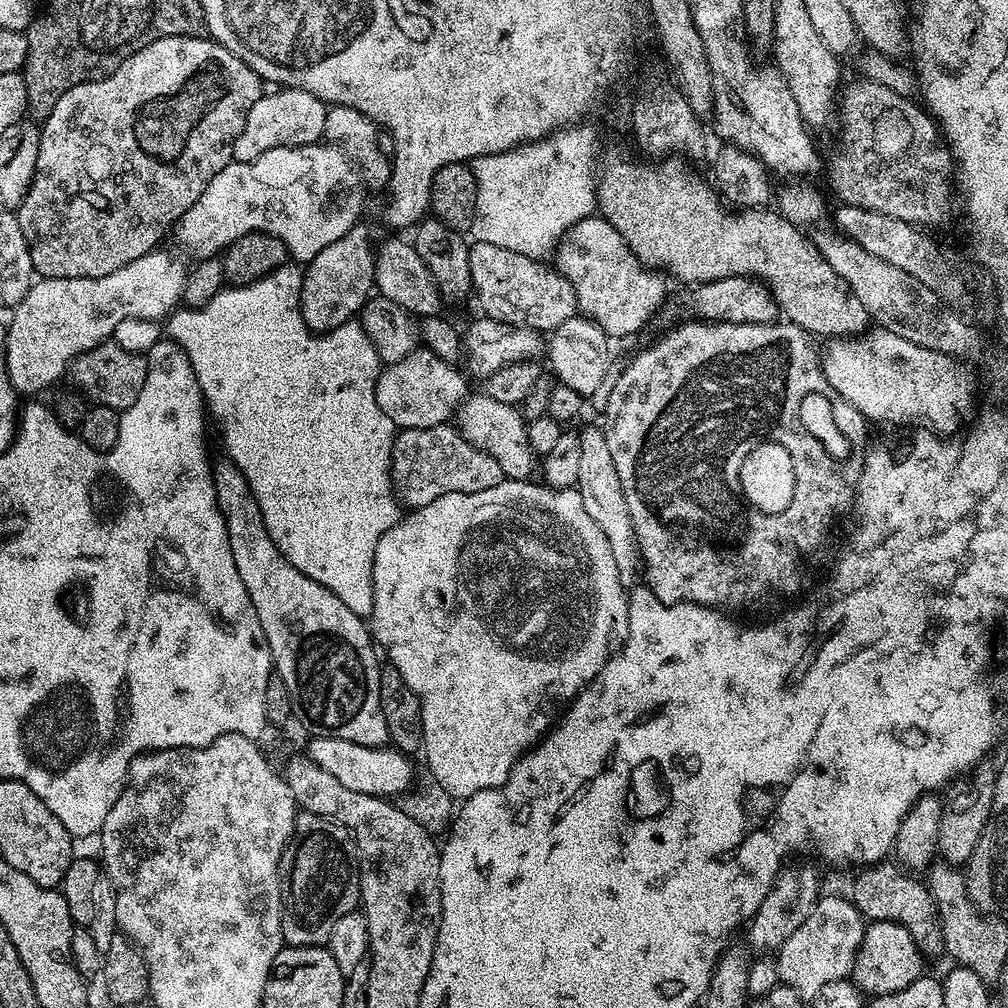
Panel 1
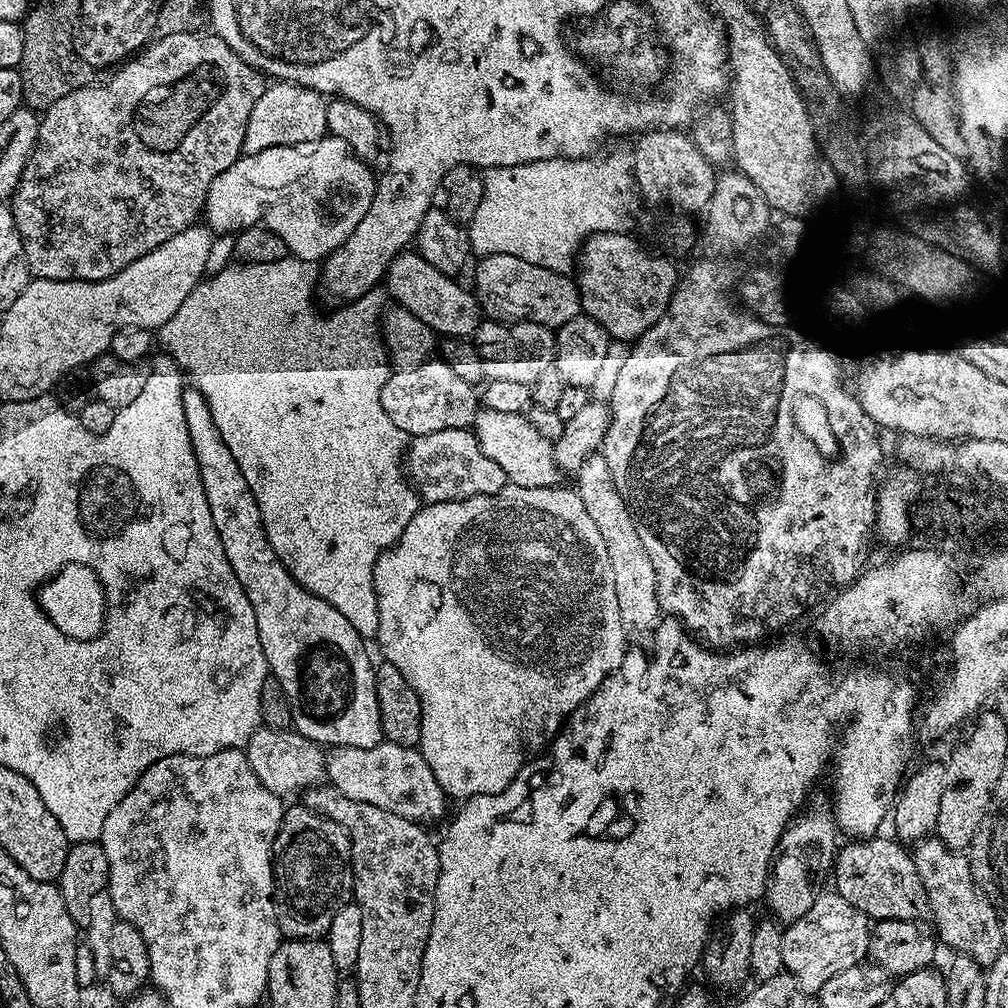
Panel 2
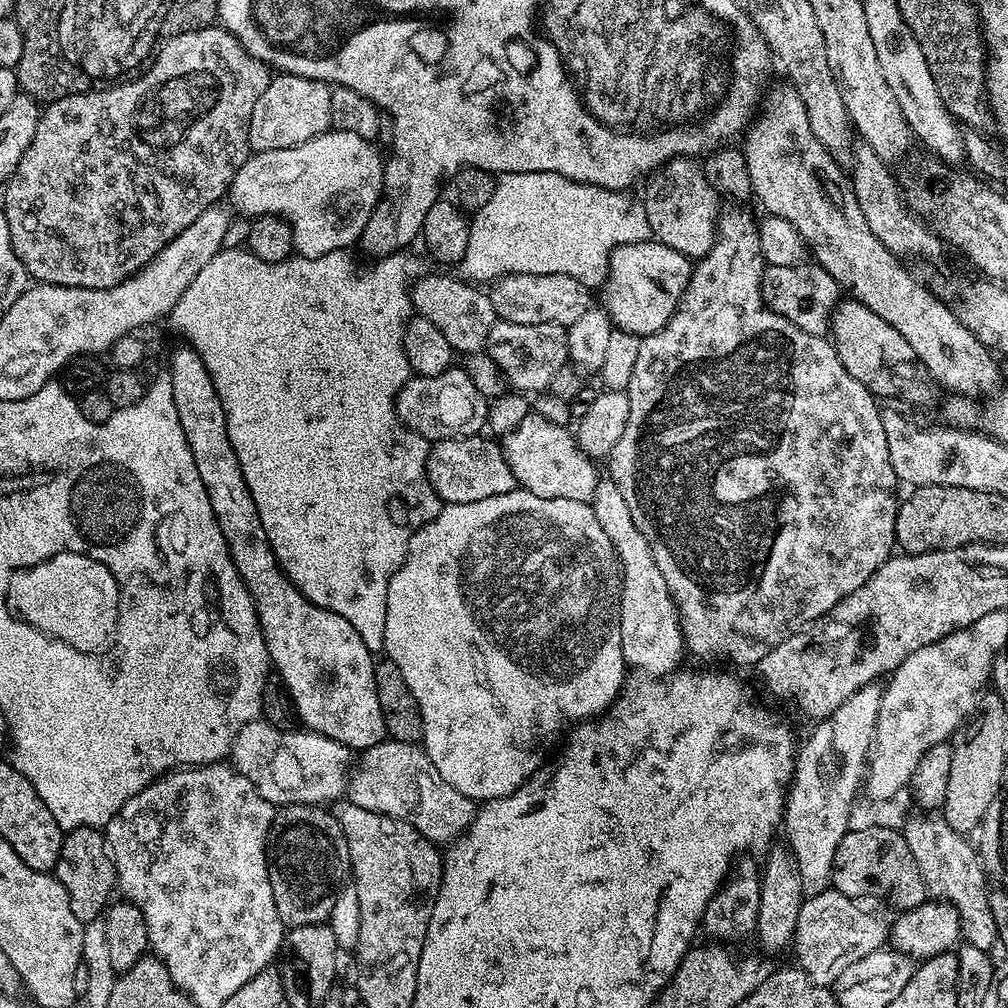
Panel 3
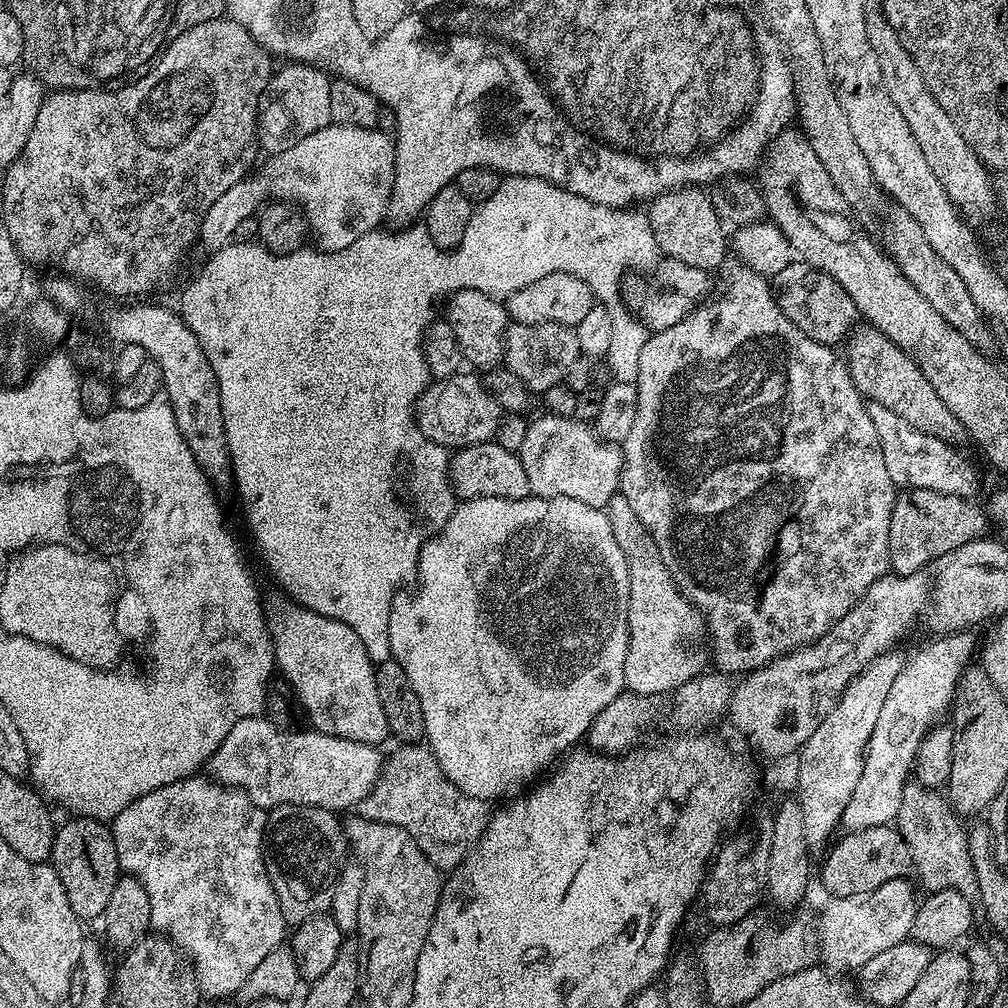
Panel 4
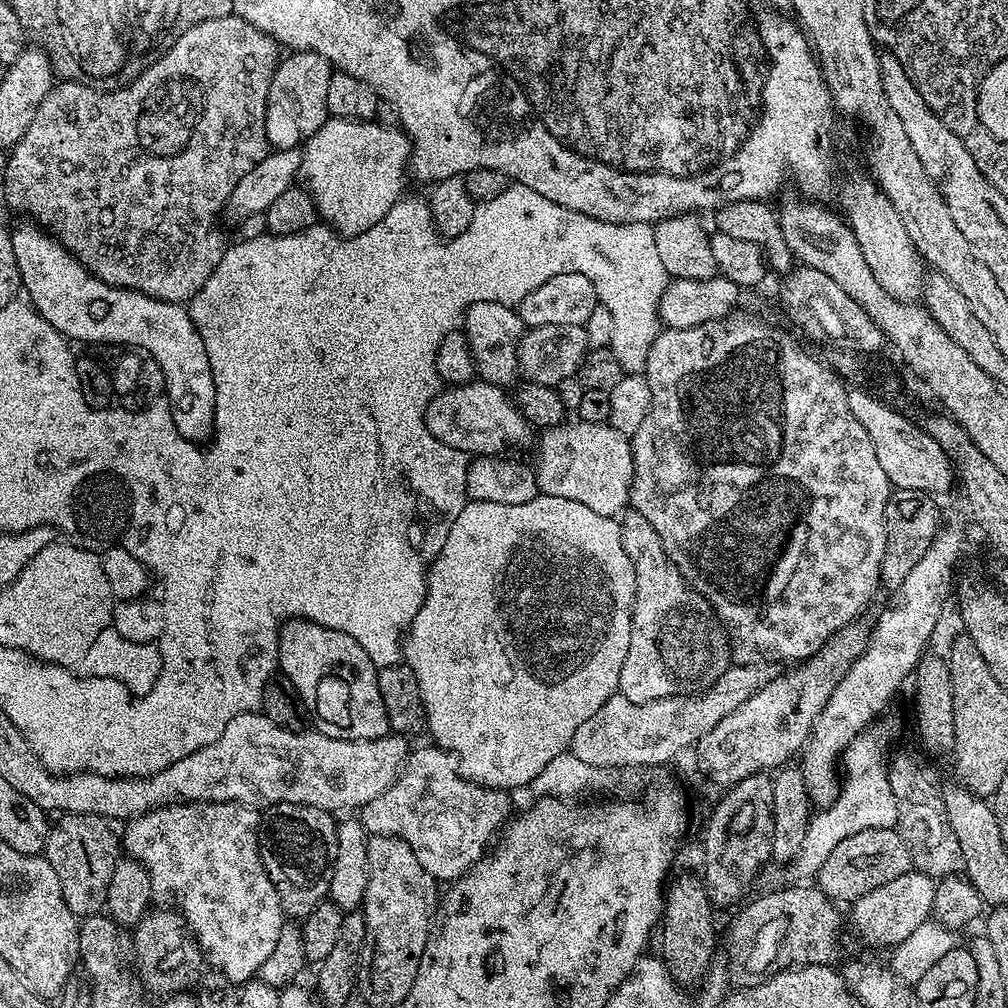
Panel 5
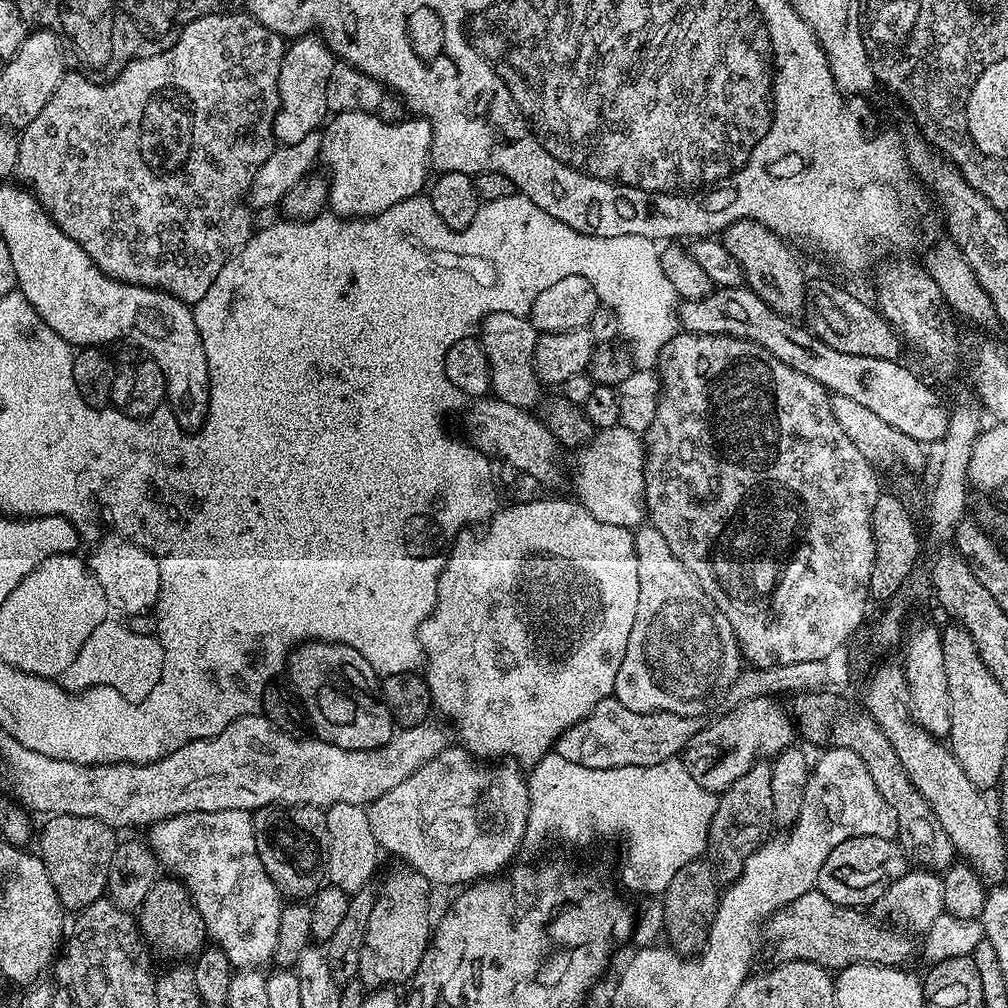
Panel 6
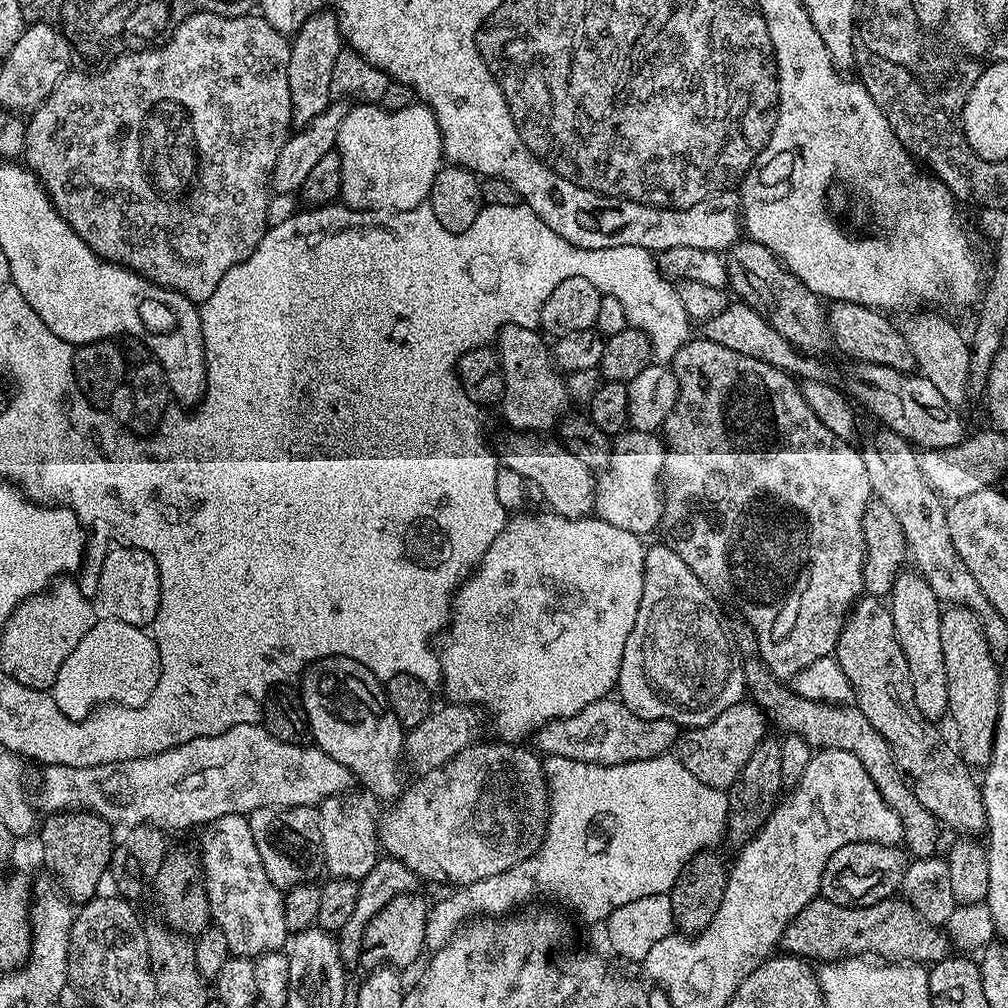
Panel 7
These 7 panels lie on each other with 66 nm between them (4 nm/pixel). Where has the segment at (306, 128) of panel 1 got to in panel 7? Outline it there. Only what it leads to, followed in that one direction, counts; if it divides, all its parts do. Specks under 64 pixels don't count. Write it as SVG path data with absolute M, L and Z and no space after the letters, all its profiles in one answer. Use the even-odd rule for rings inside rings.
M328 10L316 12L294 33L291 46L288 82L292 123L303 126L309 124L318 114L322 114L322 110L326 110L332 100L330 74L334 71L334 61L342 51L342 37L335 15Z

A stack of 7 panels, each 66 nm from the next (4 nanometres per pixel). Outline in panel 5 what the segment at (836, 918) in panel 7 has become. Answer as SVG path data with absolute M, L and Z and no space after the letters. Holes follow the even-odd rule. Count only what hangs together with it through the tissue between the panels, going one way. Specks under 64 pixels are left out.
M818 886L796 887L800 888L784 888L781 892L760 896L750 904L745 903L729 924L726 976L731 983L732 980L736 983L733 985L737 989L758 986L788 968L837 963L840 912L836 908L839 907Z

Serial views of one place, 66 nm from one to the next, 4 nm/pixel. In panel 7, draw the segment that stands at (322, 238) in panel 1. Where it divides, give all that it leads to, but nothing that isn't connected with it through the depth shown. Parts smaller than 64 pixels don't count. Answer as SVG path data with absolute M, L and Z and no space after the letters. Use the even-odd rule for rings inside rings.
M413 102L404 109L387 112L379 104L353 103L338 130L335 151L342 158L342 186L339 199L350 208L367 212L414 210L427 201L434 178L442 167L444 147L434 114L423 102Z

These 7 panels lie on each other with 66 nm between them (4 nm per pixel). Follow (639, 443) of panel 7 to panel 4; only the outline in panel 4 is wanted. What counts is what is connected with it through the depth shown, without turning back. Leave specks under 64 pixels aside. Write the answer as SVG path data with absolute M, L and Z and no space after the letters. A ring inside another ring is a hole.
M543 414L524 432L518 455L526 472L531 495L546 498L574 498L586 502L586 506L607 509L610 498L617 495L620 486L620 471L624 465L623 451L615 443L601 438L585 421L571 416Z

